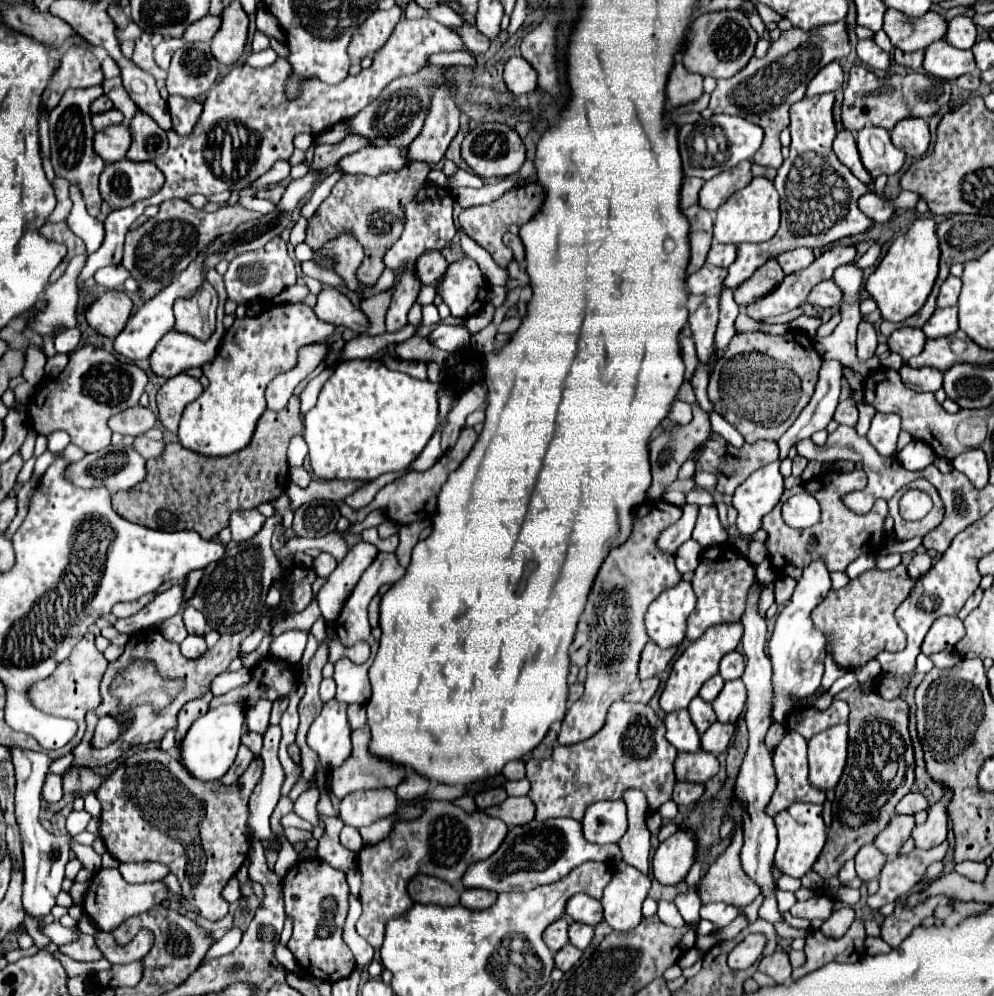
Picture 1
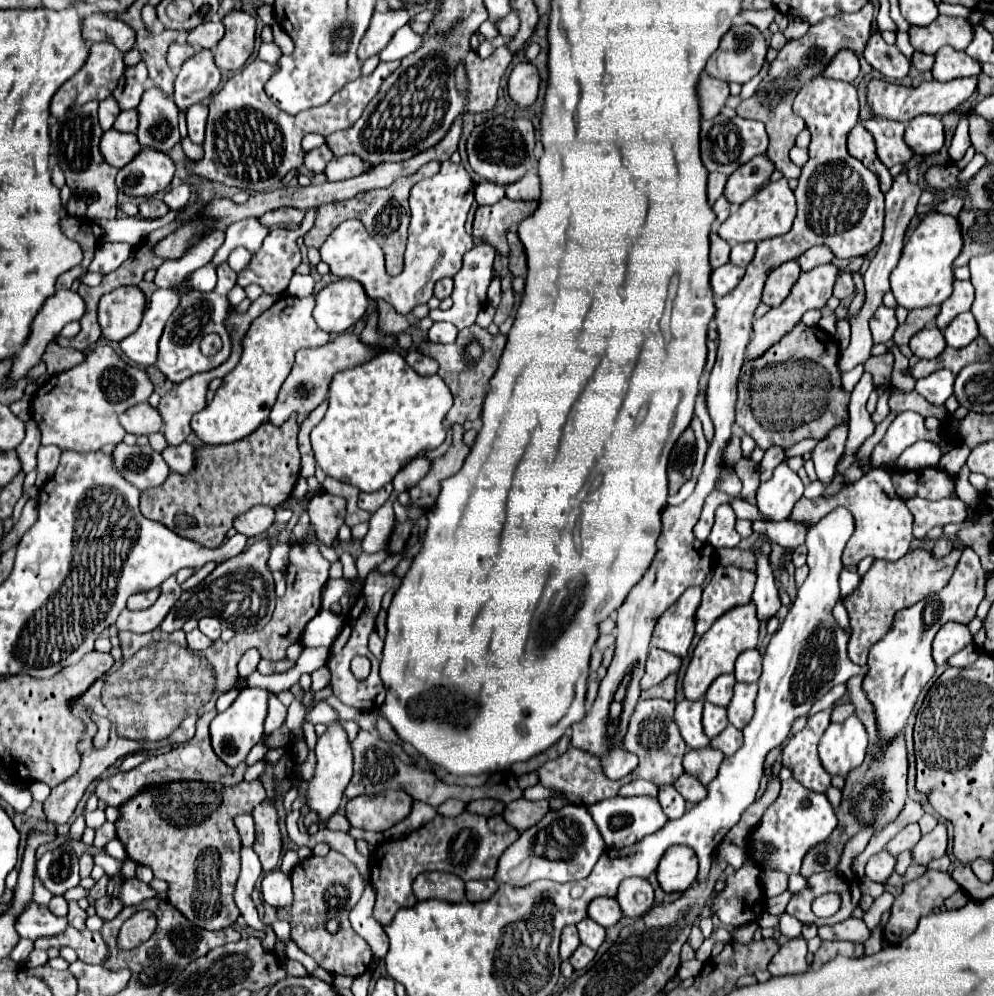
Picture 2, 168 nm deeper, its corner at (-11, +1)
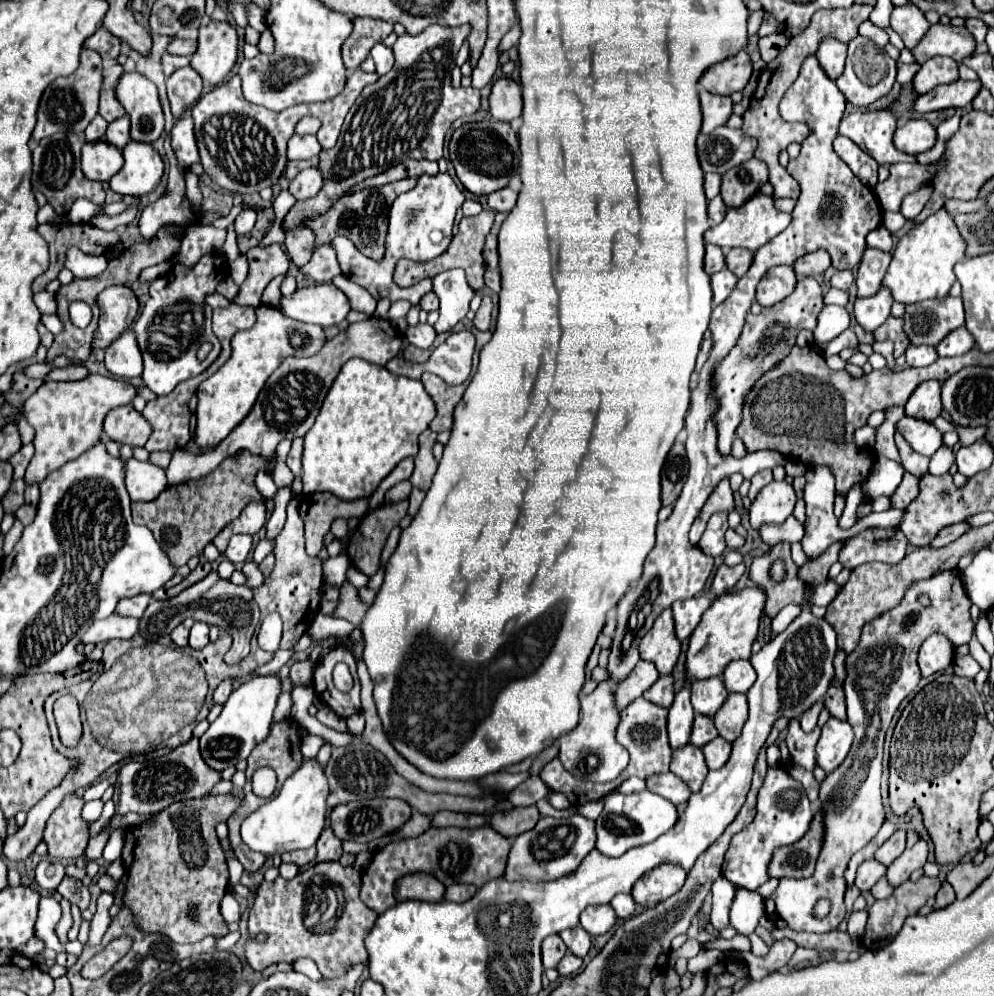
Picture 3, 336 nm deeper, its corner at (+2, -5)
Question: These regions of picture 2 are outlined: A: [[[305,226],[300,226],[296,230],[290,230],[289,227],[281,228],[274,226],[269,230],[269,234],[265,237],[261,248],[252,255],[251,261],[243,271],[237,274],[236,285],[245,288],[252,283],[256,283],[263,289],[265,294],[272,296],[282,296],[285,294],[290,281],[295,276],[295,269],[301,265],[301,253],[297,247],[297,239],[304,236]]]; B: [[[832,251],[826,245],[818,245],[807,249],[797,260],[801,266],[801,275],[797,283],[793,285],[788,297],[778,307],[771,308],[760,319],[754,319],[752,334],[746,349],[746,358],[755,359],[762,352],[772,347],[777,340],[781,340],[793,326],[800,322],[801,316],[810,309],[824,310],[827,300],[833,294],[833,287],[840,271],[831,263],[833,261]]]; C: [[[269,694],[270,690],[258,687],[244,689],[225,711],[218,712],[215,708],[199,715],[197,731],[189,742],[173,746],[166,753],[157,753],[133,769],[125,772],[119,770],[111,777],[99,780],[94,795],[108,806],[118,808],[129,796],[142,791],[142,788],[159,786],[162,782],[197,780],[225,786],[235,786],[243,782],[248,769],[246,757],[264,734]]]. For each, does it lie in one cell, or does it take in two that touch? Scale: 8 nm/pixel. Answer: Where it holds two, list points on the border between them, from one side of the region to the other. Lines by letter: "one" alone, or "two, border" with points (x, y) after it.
A: one
B: two, border (830, 263), (819, 264), (802, 272)
C: two, border (218, 712), (209, 723), (210, 747), (226, 766), (233, 767), (243, 761), (245, 762)

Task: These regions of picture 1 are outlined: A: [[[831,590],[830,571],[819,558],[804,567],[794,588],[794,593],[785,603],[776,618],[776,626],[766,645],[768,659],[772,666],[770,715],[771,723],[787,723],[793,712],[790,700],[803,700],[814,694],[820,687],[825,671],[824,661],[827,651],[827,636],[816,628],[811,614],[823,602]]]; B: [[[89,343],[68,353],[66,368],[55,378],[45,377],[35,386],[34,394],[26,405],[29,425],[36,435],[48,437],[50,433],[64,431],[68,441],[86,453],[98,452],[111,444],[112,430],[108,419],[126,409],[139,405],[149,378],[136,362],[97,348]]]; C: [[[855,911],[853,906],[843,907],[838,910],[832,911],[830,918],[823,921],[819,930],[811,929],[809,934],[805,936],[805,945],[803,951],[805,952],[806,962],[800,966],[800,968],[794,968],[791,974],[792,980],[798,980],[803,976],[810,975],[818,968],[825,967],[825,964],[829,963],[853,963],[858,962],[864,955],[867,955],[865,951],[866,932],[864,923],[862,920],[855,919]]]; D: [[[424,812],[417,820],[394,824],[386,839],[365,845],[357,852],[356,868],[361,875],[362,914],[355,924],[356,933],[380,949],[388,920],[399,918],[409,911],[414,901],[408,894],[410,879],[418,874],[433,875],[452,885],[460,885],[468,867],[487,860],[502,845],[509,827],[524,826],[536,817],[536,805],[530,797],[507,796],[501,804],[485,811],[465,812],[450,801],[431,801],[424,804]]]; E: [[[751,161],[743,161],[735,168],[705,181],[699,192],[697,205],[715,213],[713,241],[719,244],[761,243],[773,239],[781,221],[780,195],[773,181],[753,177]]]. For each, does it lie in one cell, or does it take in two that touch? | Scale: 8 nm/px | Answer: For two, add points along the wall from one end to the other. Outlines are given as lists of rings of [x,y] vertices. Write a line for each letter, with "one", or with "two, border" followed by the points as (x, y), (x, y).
A: one
B: one
C: two, border (854, 918), (848, 929), (840, 937), (828, 937), (818, 931)
D: two, border (485, 810), (489, 815), (501, 819), (509, 826)
E: two, border (753, 177), (734, 193), (714, 212)

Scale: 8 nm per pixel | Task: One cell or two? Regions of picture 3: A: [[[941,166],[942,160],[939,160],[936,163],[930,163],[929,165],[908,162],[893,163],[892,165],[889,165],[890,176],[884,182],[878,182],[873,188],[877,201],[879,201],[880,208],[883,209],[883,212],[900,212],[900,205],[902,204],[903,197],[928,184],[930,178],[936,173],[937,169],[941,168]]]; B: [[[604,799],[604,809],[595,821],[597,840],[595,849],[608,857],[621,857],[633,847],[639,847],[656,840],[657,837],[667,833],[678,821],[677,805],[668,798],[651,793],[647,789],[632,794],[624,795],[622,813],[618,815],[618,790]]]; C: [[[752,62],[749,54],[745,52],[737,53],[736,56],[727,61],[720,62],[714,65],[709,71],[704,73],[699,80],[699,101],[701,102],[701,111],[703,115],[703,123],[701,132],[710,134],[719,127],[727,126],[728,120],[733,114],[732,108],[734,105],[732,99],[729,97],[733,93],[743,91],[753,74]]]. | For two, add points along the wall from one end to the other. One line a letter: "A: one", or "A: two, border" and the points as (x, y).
A: one
B: one
C: two, border (698, 88), (704, 88), (717, 95), (728, 96)

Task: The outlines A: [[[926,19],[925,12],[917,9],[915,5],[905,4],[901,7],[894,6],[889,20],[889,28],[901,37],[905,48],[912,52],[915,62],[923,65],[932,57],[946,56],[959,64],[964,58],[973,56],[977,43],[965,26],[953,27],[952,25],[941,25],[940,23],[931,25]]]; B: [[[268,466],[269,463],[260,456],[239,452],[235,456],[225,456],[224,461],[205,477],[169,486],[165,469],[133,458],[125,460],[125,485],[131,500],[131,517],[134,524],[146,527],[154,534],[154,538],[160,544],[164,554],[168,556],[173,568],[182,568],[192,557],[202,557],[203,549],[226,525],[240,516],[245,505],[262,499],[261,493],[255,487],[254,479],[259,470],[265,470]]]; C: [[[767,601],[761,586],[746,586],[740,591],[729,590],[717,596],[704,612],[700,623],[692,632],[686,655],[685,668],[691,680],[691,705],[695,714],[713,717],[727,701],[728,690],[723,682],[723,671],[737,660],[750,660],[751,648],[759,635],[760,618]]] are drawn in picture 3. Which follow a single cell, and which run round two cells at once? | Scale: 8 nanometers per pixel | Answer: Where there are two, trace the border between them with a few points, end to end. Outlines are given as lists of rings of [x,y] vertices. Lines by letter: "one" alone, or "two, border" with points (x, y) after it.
A: two, border (931, 25), (922, 38), (912, 51)
B: two, border (168, 485), (153, 500), (131, 502)
C: two, border (721, 676), (717, 674), (706, 678), (699, 678), (692, 682)

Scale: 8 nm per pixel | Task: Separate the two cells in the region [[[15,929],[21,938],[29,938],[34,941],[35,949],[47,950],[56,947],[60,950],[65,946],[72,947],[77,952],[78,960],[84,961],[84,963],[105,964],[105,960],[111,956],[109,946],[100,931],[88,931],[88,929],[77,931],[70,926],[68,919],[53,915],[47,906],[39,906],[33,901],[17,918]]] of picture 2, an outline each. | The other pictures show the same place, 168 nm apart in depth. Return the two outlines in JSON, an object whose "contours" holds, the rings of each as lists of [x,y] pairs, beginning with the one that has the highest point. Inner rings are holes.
{"contours":[[[[33,901],[21,912],[15,927],[21,938],[29,938],[34,942],[36,939],[56,938],[65,934],[68,928],[68,919],[53,915],[47,906],[39,906]]],[[[73,926],[56,938],[36,939],[34,943],[34,948],[39,950],[72,947],[77,952],[78,960],[88,964],[105,964],[105,960],[111,956],[109,946],[100,931],[77,931]]]]}

